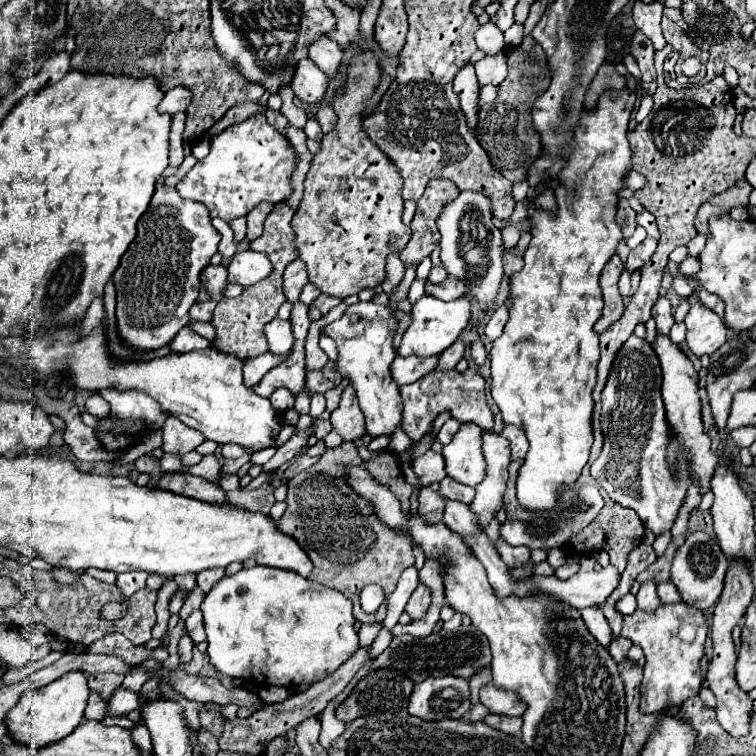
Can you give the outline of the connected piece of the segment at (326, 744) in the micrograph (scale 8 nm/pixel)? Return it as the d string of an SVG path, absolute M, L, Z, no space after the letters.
M371 659L365 663L351 682L345 687L344 691L331 700L321 714L319 742L324 749L330 749L333 742L343 733L345 728L344 723L335 716L337 707L345 701L355 685L369 674L373 661L374 659Z

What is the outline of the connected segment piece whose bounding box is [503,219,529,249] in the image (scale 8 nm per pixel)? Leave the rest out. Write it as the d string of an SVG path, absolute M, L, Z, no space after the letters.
M523 219L521 223L517 223L517 225L507 225L507 227L503 227L503 245L509 249L513 249L515 245L517 245L517 241L519 241L519 233L523 231L523 229L527 229L529 227L529 221L527 219Z

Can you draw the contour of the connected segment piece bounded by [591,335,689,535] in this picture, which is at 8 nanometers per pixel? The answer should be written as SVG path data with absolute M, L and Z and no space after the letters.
M635 335L617 353L611 375L603 389L601 427L605 445L599 459L591 465L593 479L603 485L609 499L621 507L637 511L643 525L655 535L671 529L687 493L685 461L679 461L679 471L673 473L665 459L671 439L661 399L661 367L653 347Z

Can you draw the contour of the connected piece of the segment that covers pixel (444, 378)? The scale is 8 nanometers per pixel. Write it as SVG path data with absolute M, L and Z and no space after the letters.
M469 367L465 373L459 373L457 369L431 371L429 375L421 377L413 385L399 387L399 393L405 403L401 427L413 441L423 439L431 431L437 415L441 415L445 411L449 411L451 417L457 419L459 423L475 423L483 431L493 429L493 411L489 409L487 399L485 399L485 379L473 367Z

